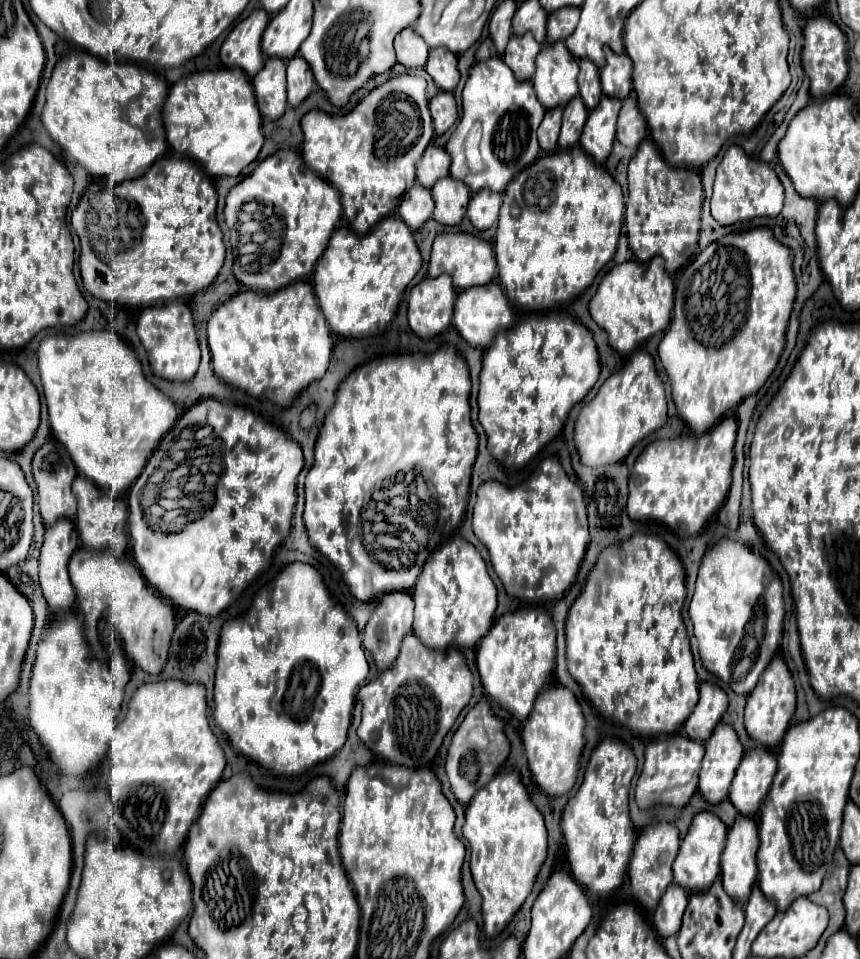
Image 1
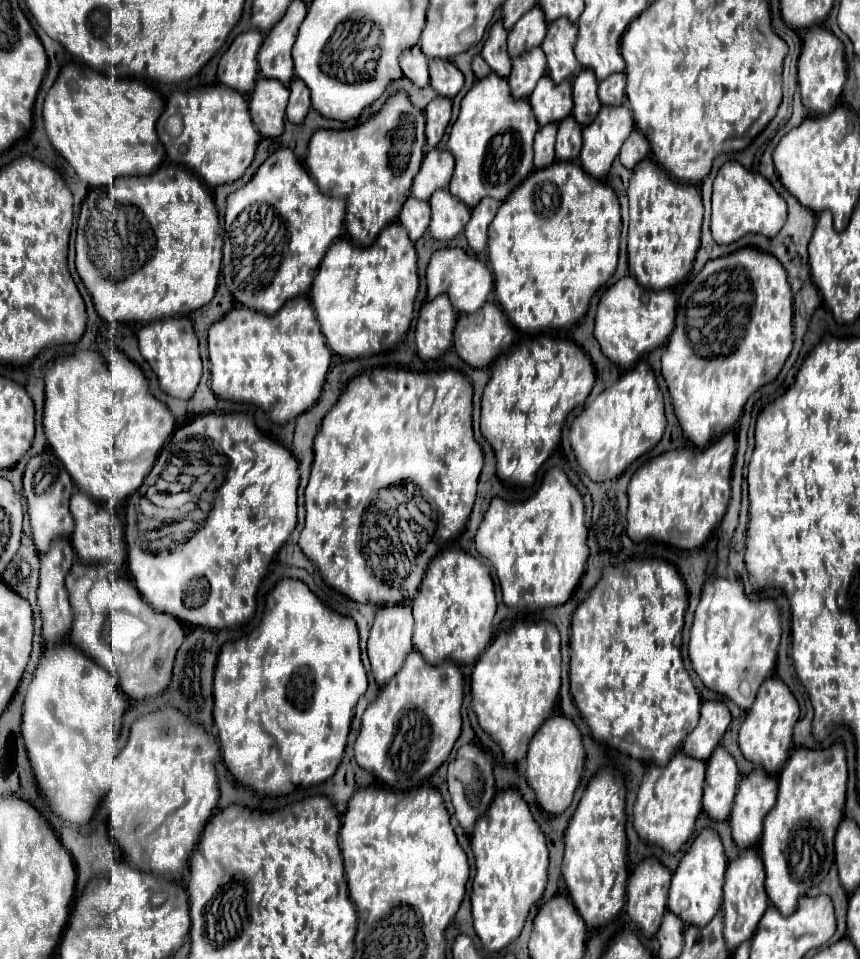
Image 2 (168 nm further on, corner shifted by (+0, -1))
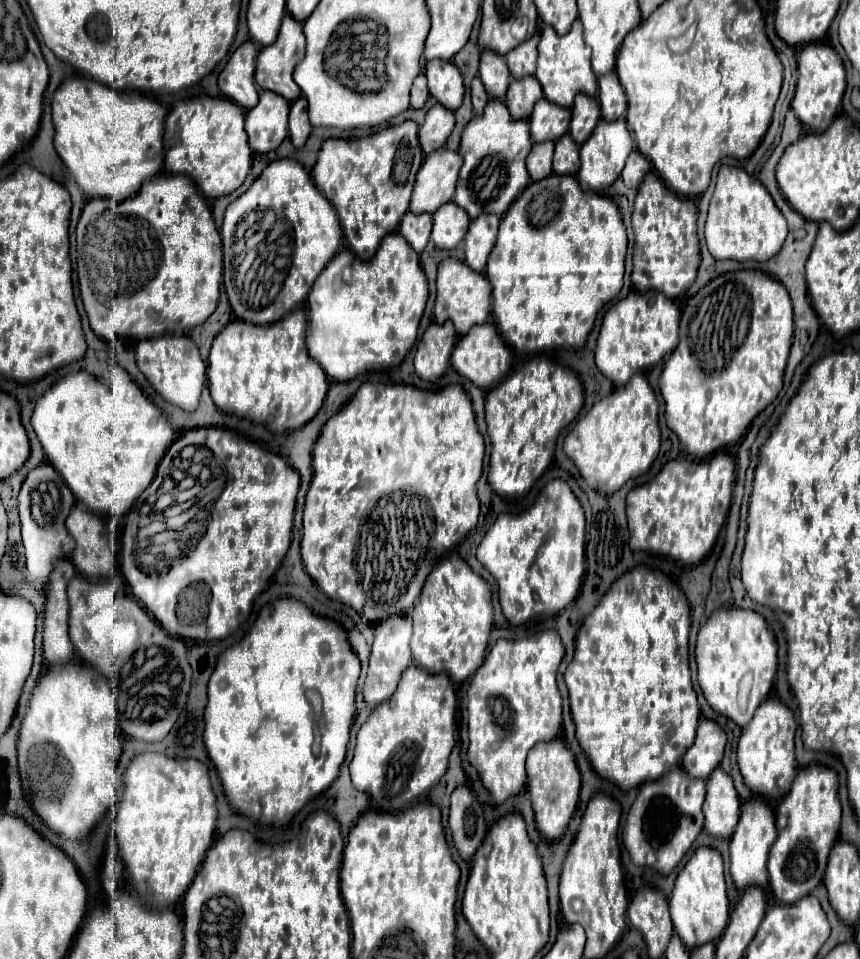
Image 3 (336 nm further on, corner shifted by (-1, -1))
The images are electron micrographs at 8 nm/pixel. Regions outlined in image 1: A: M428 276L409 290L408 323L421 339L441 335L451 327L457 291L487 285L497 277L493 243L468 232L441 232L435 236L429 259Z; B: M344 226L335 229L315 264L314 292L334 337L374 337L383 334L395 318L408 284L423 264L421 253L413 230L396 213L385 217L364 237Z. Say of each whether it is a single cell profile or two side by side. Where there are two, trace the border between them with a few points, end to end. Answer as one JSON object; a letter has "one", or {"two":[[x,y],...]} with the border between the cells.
{"A":{"two":[[427,277],[436,277],[446,273],[457,290]]},"B":"one"}

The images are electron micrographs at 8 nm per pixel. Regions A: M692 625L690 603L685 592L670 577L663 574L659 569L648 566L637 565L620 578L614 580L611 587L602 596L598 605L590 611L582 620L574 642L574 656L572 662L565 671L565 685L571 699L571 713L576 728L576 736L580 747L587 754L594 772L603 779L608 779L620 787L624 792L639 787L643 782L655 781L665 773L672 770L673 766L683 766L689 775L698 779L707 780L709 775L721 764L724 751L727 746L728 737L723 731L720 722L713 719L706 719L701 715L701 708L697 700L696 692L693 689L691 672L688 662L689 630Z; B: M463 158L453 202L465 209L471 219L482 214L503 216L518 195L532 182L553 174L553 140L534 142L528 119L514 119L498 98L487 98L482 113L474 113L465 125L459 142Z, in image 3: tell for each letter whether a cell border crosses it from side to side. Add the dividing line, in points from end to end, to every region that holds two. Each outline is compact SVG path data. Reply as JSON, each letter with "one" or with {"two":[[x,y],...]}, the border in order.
{"A":{"two":[[702,717],[699,720],[692,743],[681,755],[680,764]]},"B":{"two":[[534,142],[525,160],[525,167],[532,181]]}}

